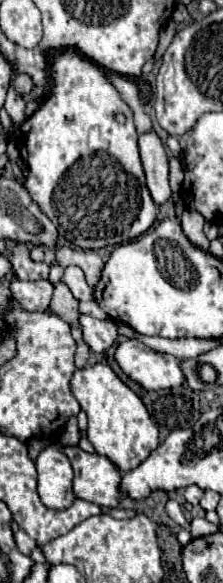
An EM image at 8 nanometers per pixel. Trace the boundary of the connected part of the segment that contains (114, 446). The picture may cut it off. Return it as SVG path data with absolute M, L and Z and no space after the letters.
M96 363L76 371L72 377L72 393L88 415L88 441L96 453L108 457L120 473L136 469L158 447L158 427L150 419L144 403L108 365Z

